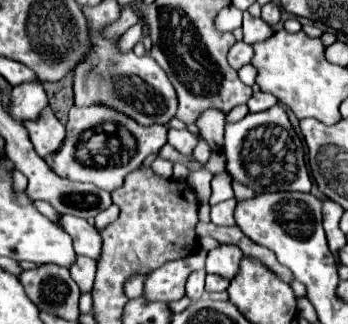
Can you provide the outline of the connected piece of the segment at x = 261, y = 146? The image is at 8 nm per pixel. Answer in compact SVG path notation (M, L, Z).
M280 104L258 114L246 114L238 122L226 122L222 154L226 158L226 172L240 184L262 192L310 192L312 182L304 160L304 144L294 132L290 120Z

